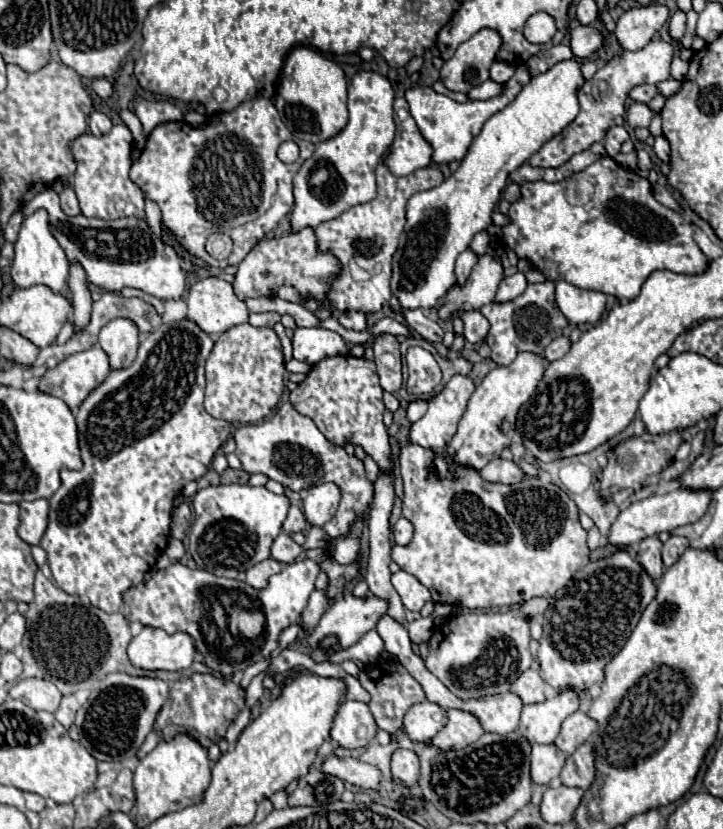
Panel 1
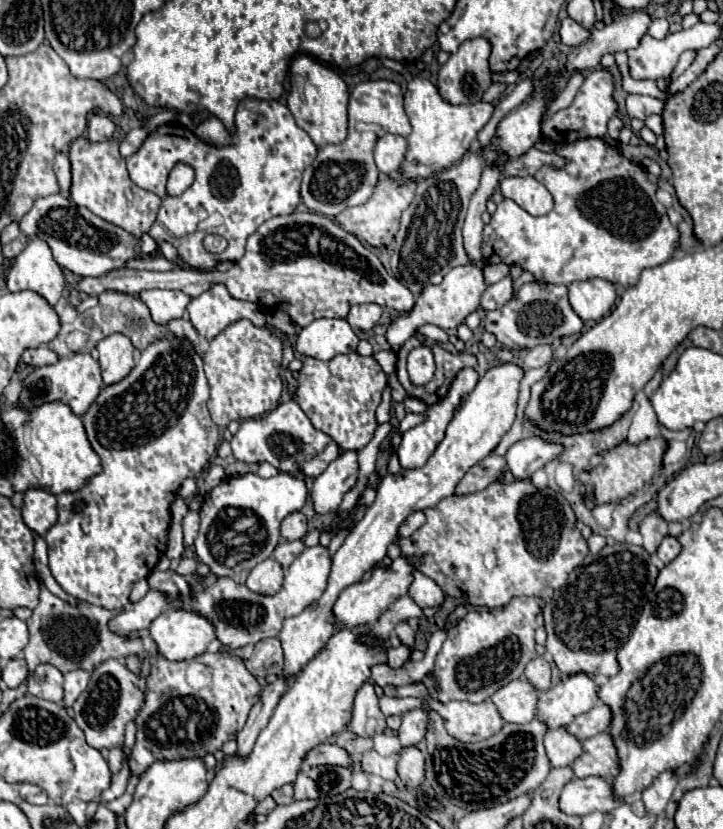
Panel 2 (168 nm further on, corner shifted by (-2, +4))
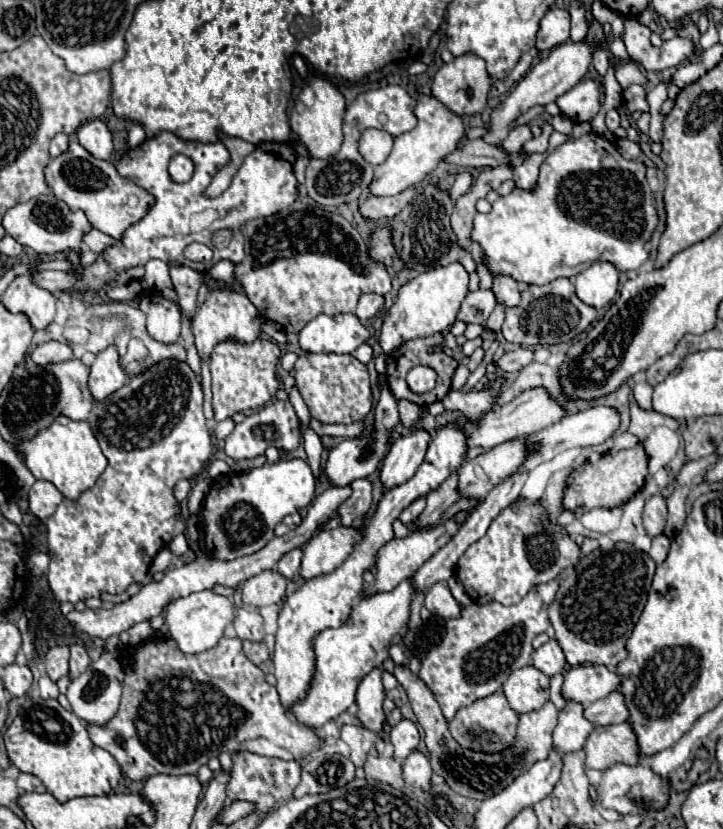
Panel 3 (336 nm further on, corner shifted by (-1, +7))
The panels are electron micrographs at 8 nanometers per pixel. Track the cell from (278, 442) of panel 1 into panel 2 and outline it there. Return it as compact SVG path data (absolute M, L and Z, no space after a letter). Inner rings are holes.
M296 401L280 403L272 413L264 419L246 419L240 423L240 431L232 437L232 453L234 459L244 463L262 463L268 461L278 471L290 475L304 475L304 477L318 477L330 461L338 459L340 447L322 431L314 429L310 419L298 407Z

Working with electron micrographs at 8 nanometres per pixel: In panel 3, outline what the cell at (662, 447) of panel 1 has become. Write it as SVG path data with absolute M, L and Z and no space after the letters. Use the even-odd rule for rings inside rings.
M641 444L627 448L617 454L601 456L597 462L587 462L581 472L573 476L563 494L563 508L571 512L587 512L593 508L615 508L621 502L627 502L643 486L647 476L647 454Z

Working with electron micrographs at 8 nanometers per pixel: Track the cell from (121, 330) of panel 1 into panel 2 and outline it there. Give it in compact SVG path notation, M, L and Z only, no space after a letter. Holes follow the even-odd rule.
M112 333L98 341L98 359L104 383L118 383L134 367L134 345L124 333Z

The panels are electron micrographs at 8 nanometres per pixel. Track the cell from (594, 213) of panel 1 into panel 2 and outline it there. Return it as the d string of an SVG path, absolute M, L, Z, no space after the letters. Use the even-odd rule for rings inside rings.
M580 139L580 143L568 143L568 147L556 147L568 165L560 171L542 167L534 175L554 197L554 209L544 217L532 217L522 211L512 199L504 199L492 221L484 227L484 259L486 263L518 263L524 271L530 271L544 283L574 283L604 279L612 285L632 287L638 283L640 273L648 267L662 265L672 259L678 249L680 231L670 223L666 207L656 199L658 185L648 179L642 165L628 161L616 147L610 147L602 139Z

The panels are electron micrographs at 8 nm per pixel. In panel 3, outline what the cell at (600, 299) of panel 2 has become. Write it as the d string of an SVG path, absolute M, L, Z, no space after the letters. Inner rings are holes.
M595 262L587 270L575 276L575 292L593 308L603 308L617 296L619 270L611 262Z

